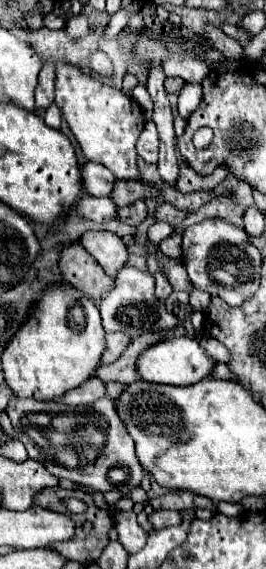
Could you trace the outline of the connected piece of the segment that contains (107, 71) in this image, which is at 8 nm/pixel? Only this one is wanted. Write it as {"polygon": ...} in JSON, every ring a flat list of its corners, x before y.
{"polygon":[[97,50,97,52,93,52,93,54,89,56,89,66,87,66,87,70,89,70,89,72,97,72,97,74,101,74,101,76,111,76,113,66,111,66,111,60,109,60,101,50]]}

